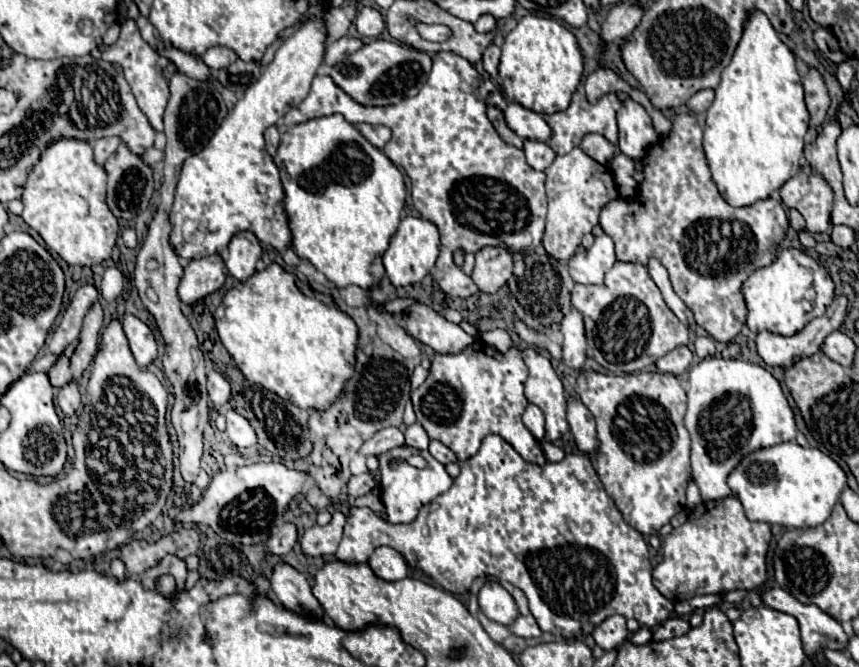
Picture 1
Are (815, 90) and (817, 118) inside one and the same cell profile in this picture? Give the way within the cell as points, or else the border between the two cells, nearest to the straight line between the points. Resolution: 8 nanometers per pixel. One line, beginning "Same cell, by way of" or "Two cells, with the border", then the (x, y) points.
Same cell, by way of (823, 110)

